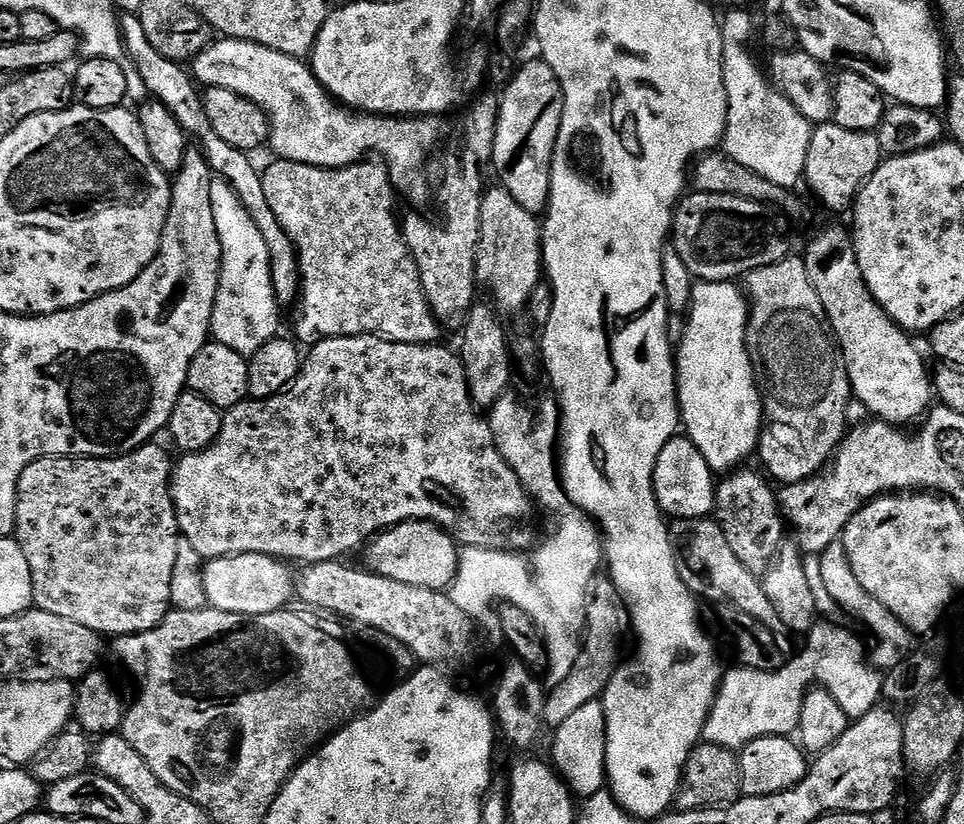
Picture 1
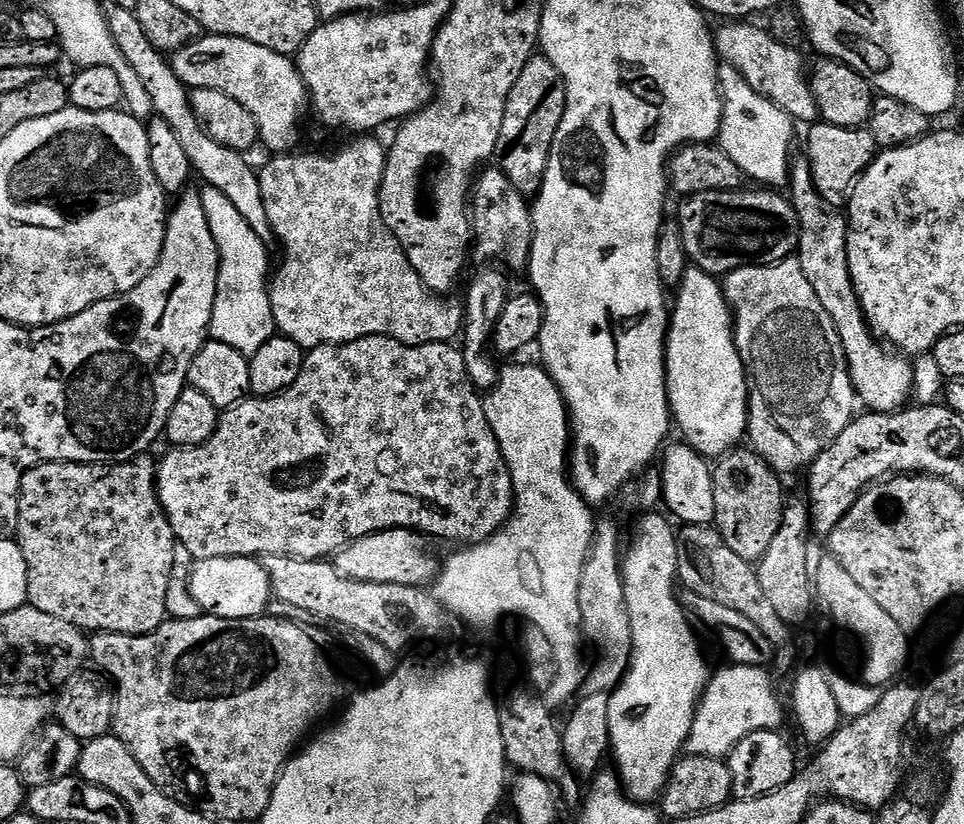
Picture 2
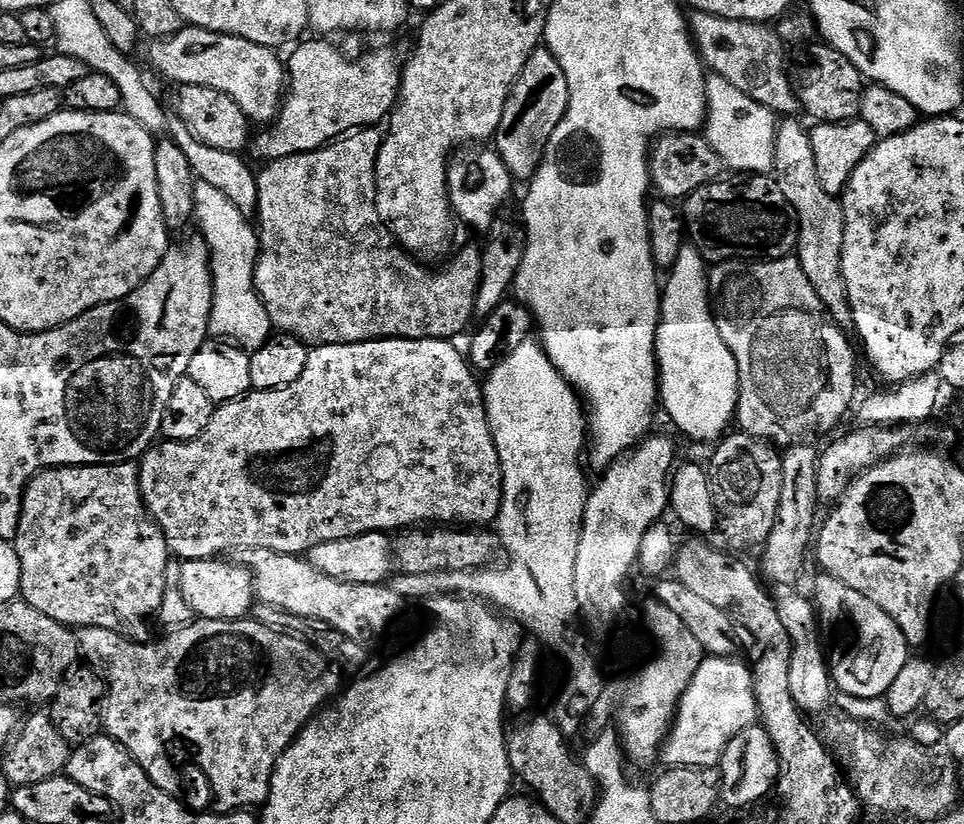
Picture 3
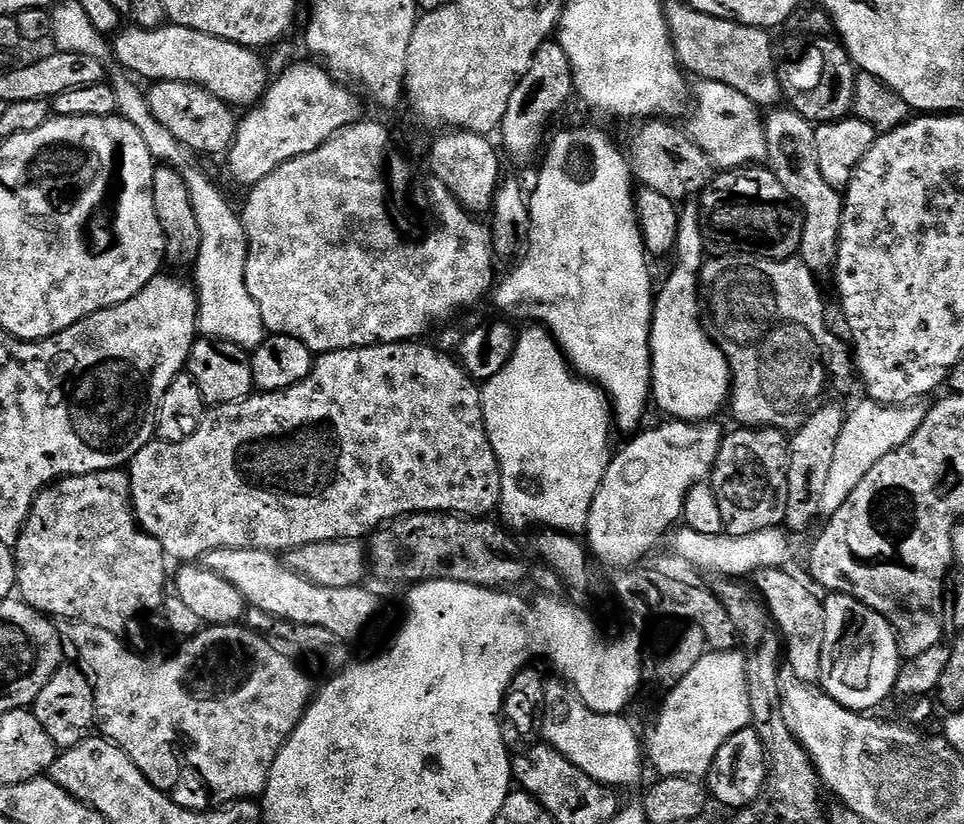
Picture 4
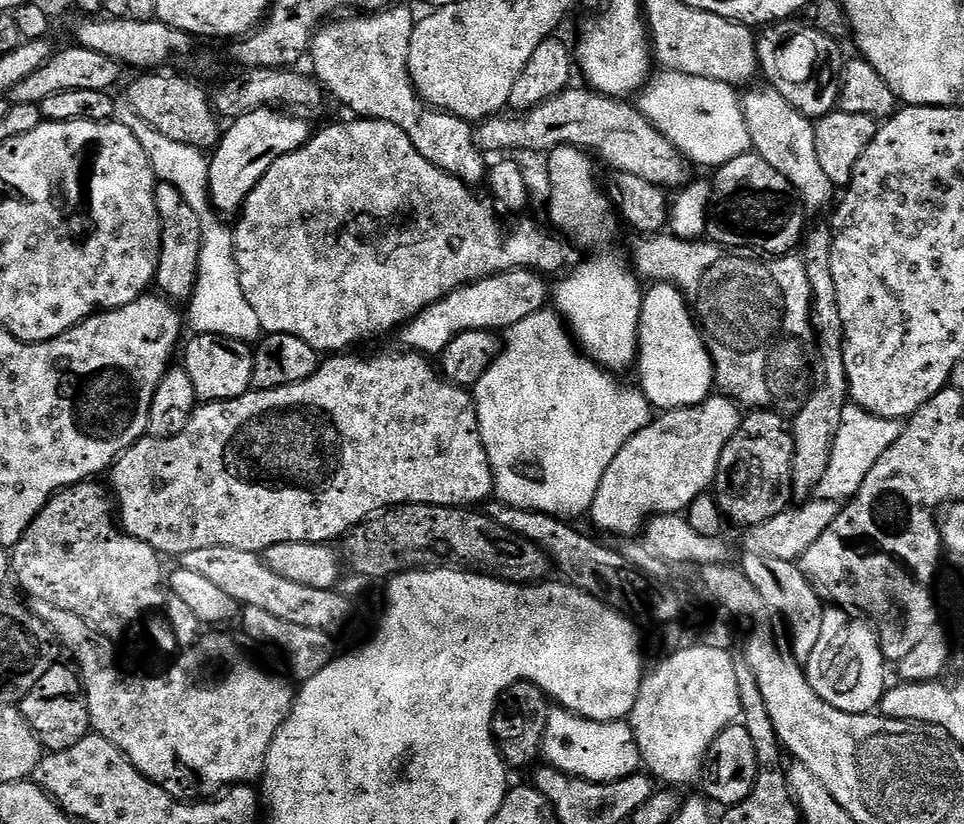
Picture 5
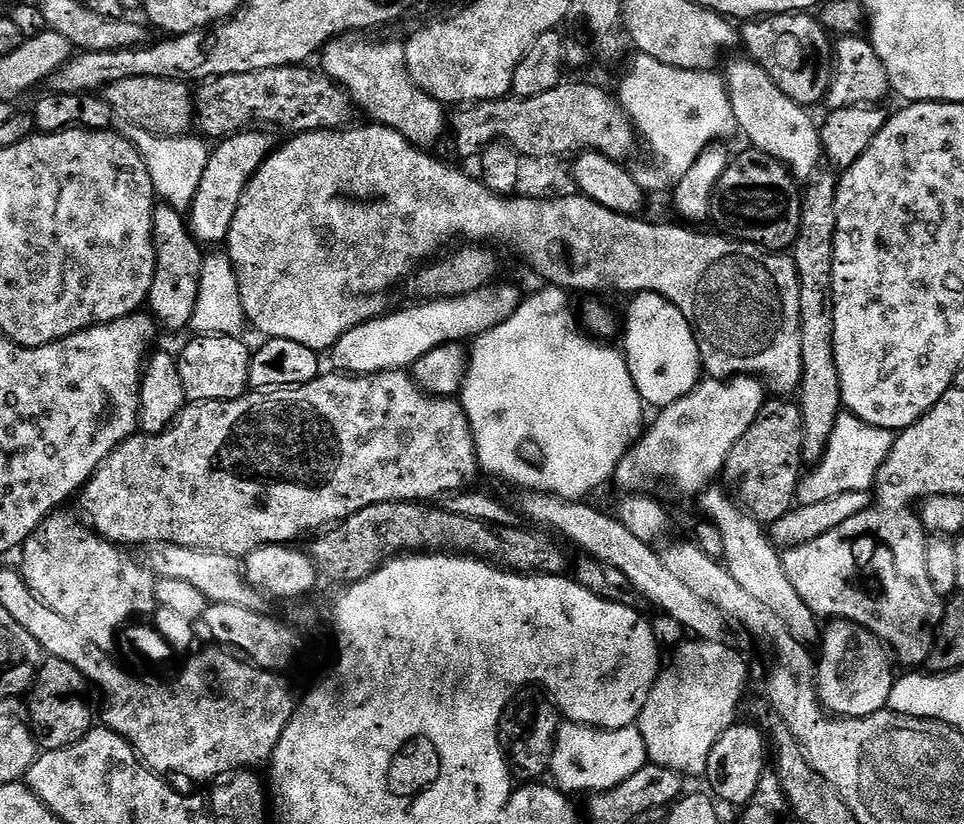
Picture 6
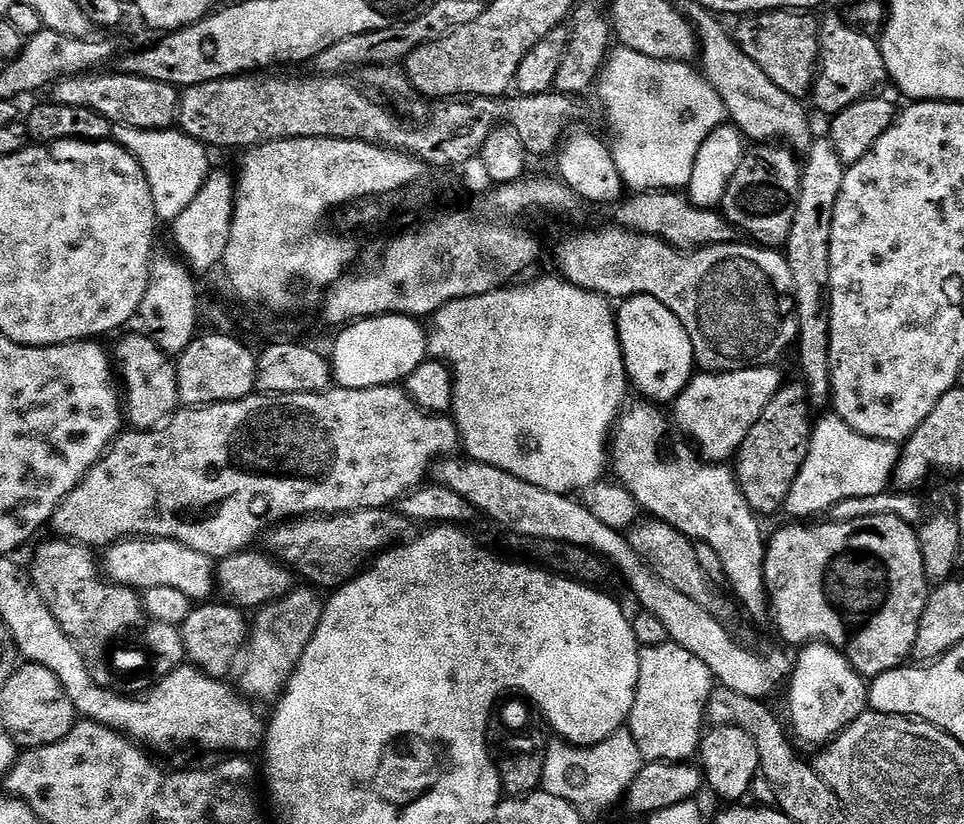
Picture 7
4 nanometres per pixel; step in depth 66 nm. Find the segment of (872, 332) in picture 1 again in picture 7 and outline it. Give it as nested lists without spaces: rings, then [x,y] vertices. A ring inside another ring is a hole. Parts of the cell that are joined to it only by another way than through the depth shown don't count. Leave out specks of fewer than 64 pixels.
[[[692,2],[686,8],[686,16],[698,41],[699,71],[722,98],[727,119],[737,125],[749,141],[779,142],[797,153],[807,153],[814,139],[812,124],[808,121],[809,109],[804,109],[800,105],[803,103],[797,97],[786,94],[786,90],[778,90],[778,86],[774,86],[774,82],[762,74],[762,66],[746,58],[744,51],[736,44],[733,33],[720,25],[719,15],[709,12],[698,2]]]

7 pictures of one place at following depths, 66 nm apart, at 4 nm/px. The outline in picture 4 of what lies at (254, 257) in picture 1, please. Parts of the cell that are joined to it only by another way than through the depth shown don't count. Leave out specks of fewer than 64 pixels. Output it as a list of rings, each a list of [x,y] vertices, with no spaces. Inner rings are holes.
[[[196,168],[183,169],[184,181],[190,190],[194,214],[198,214],[198,230],[202,230],[202,246],[194,265],[196,298],[200,301],[198,328],[205,337],[234,342],[245,350],[256,348],[264,341],[266,329],[258,302],[246,290],[246,258],[248,239],[241,213],[228,205],[216,184]]]

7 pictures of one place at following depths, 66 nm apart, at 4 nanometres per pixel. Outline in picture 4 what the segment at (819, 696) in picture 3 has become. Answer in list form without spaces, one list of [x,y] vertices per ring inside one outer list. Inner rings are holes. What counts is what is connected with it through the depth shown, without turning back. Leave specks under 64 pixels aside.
[[[765,568],[755,580],[755,591],[762,597],[768,615],[782,637],[782,644],[786,649],[786,664],[787,667],[788,664],[792,667],[789,668],[791,675],[801,684],[819,685],[822,658],[826,651],[826,625],[821,597],[816,597],[802,581],[795,580],[784,568]]]

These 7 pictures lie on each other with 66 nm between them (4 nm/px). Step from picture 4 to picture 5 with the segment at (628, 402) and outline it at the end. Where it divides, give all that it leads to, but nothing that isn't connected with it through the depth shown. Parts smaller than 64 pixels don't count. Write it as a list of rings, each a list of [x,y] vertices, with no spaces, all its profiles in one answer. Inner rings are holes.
[[[567,147],[555,148],[554,151],[547,153],[546,160],[548,160],[548,184],[552,187],[552,193],[548,196],[551,227],[577,245],[610,243],[616,236],[618,216],[602,184],[600,189],[600,184],[596,181],[593,157],[581,149]],[[600,252],[590,257],[577,272],[569,271],[556,288],[554,308],[572,333],[573,340],[585,356],[609,370],[628,368],[631,364],[633,367],[640,350],[640,311],[644,292],[640,288],[641,281],[633,275],[629,261],[625,260],[616,252]],[[517,270],[515,272],[500,272],[496,276],[487,276],[476,284],[468,284],[456,292],[449,292],[445,300],[432,304],[424,312],[419,312],[414,319],[409,320],[402,329],[405,349],[421,354],[440,354],[444,347],[455,338],[457,333],[464,331],[499,330],[505,327],[504,320],[515,322],[530,314],[541,311],[548,300],[548,288],[545,277],[532,270]]]

